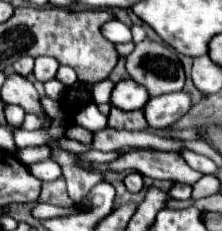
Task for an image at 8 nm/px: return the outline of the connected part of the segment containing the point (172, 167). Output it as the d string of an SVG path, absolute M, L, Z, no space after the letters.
M128 150L110 164L96 164L102 172L106 170L136 170L142 176L154 180L170 180L186 186L194 186L204 174L192 170L178 152L158 150Z

